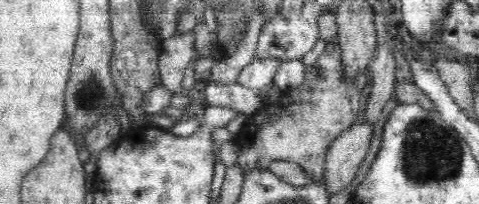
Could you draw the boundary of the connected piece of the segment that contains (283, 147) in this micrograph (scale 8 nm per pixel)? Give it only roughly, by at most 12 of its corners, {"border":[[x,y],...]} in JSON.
{"border":[[338,43],[306,67],[279,121],[262,104],[236,165],[298,163],[321,182],[333,141],[355,123],[367,77],[345,74]]}

